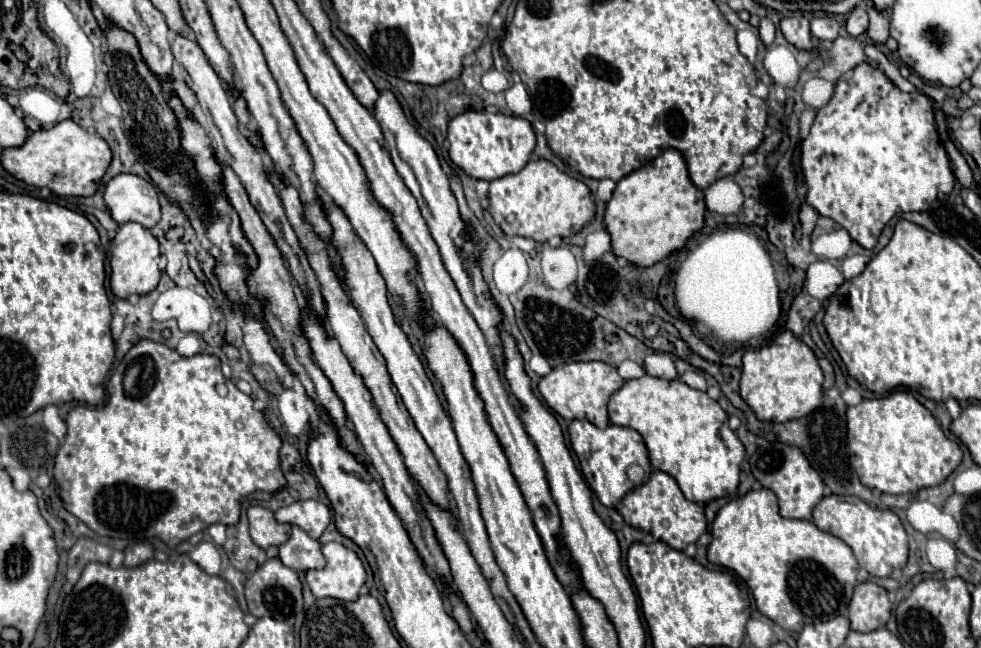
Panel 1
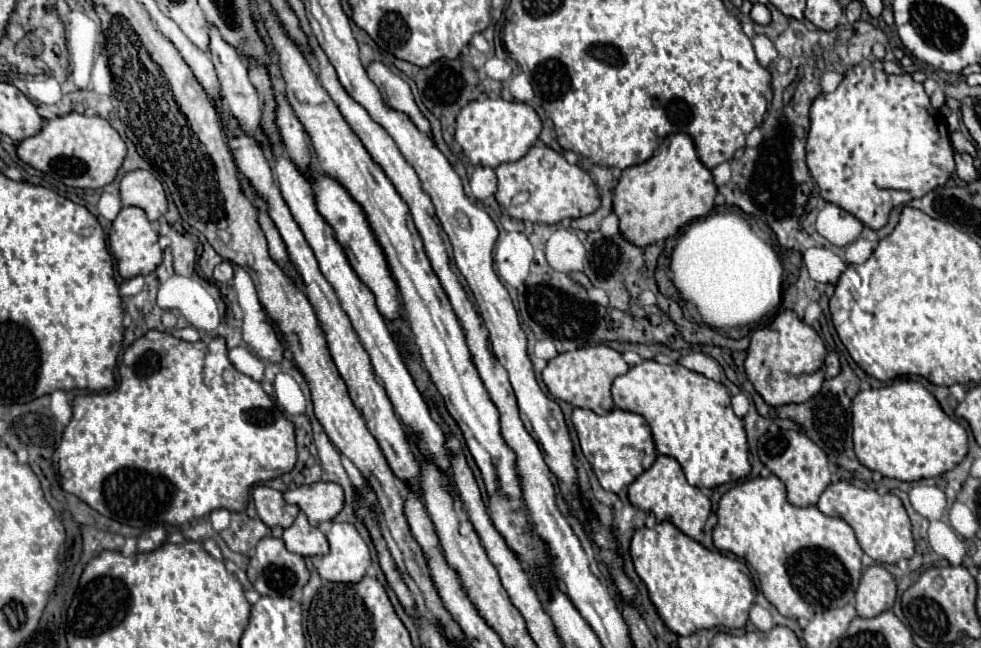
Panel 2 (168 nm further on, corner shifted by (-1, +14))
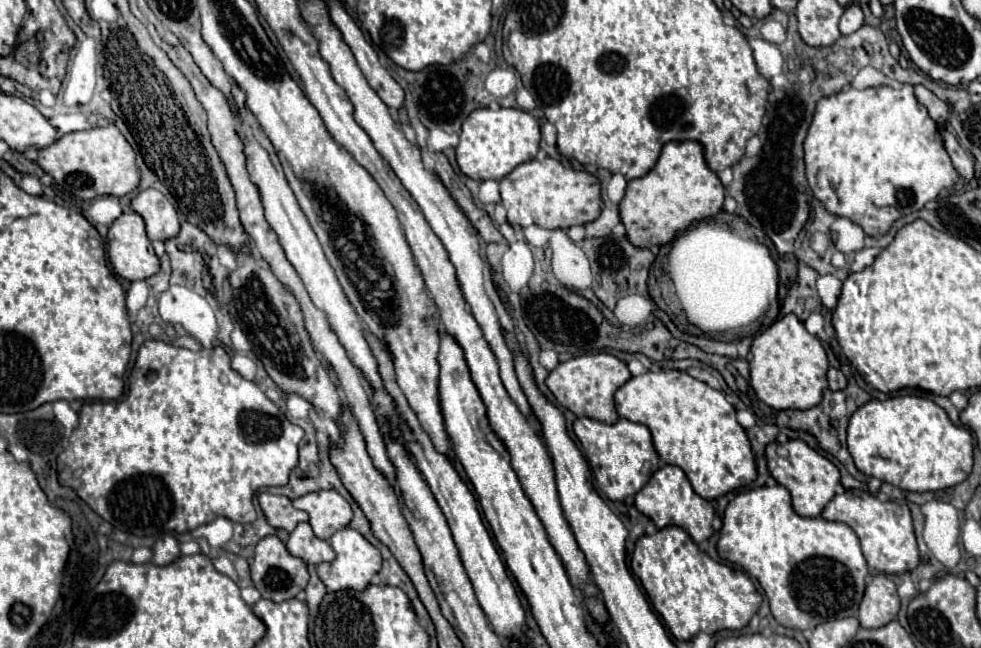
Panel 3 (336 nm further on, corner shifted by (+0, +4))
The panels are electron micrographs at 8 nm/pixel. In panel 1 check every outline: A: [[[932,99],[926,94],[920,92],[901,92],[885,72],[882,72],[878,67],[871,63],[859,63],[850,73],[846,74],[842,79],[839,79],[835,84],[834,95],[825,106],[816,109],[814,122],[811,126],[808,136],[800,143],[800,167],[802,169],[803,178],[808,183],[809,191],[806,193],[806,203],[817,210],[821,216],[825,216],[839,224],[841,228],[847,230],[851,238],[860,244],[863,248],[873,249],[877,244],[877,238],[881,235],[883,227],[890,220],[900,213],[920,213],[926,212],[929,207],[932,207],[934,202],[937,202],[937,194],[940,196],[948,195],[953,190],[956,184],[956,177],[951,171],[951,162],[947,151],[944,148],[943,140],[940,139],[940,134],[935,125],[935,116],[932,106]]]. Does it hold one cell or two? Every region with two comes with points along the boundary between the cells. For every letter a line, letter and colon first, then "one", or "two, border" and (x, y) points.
A: one

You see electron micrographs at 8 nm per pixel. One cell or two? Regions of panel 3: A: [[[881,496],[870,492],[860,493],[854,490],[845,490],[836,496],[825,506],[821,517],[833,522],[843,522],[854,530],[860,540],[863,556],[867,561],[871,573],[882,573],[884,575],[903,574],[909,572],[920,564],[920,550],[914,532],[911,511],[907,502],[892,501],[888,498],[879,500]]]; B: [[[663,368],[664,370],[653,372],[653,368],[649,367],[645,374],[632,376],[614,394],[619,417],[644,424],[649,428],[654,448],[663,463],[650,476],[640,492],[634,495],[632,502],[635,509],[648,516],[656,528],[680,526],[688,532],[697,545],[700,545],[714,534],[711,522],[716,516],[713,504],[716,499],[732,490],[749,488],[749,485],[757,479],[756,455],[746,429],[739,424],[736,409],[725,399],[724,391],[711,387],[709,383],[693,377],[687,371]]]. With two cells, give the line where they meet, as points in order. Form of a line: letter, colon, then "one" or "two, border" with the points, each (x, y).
A: one
B: two, border (663, 464), (665, 462), (676, 465), (685, 474), (690, 485), (702, 497), (713, 502)

